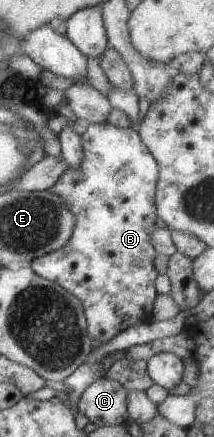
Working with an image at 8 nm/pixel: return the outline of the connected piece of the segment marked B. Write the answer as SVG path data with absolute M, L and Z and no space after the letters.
M107 122L87 124L80 135L80 143L83 160L75 169L67 167L49 188L49 192L65 200L69 212L75 216L71 236L61 248L31 260L30 267L37 276L57 284L79 300L83 306L89 338L103 344L126 328L151 320L151 304L156 295L153 280L158 275L152 265L156 252L151 234L156 229L154 192L159 169L155 158L143 146L137 131L129 127L117 128Z

